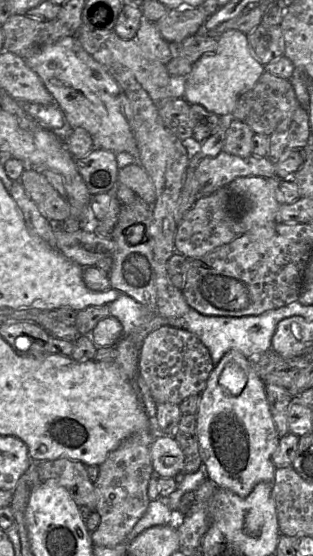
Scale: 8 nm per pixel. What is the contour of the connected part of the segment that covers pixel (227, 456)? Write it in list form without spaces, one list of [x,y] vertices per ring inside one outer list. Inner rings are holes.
[[[229,351],[214,366],[200,394],[196,420],[203,469],[219,488],[240,497],[247,497],[258,483],[272,483],[276,471],[272,455],[281,436],[270,412],[265,384],[250,358]]]

